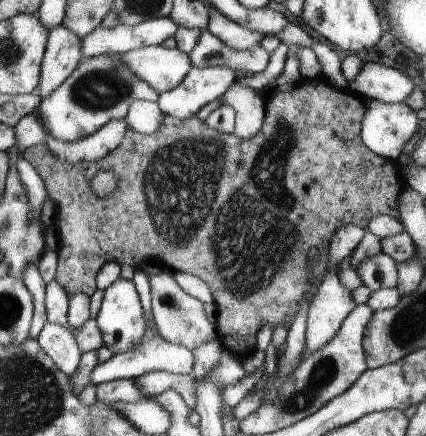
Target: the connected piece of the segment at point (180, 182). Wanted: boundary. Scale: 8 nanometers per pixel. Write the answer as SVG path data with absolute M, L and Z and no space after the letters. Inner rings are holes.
M304 80L302 84L298 82L298 86L292 90L292 92L286 92L286 94L276 94L276 96L268 96L264 100L266 104L266 118L264 118L264 124L262 128L250 138L250 140L240 140L236 138L232 132L230 134L222 134L214 128L210 128L206 122L202 122L200 118L190 116L186 120L178 120L178 118L172 118L172 116L166 116L162 126L150 134L150 136L144 136L144 134L138 134L134 130L128 130L126 128L126 134L122 138L122 142L110 150L106 156L102 156L100 160L94 160L94 162L68 162L64 158L58 158L54 156L54 152L48 148L48 144L36 144L36 146L30 146L26 148L20 156L28 160L28 164L38 172L38 176L44 180L44 188L48 192L48 198L52 198L54 206L56 206L56 214L54 214L54 226L56 226L56 236L58 236L58 264L56 264L56 282L66 290L66 294L72 298L74 294L86 294L88 298L96 292L96 270L104 264L104 262L118 262L120 266L128 264L132 266L134 270L136 268L142 268L142 266L160 266L168 272L182 272L182 276L194 276L194 278L202 278L210 288L212 288L212 296L216 300L216 332L218 332L218 340L222 344L224 350L230 350L232 354L236 356L246 356L250 354L254 348L256 348L256 332L260 328L262 322L270 322L274 328L278 324L286 324L290 326L290 322L294 320L296 316L296 310L298 310L298 302L304 294L304 288L306 288L306 282L312 280L316 284L320 284L316 280L322 278L324 270L326 270L326 264L328 264L328 246L330 246L330 240L334 236L334 232L344 226L344 224L354 224L354 226L360 226L360 228L366 228L366 224L370 222L372 216L376 214L384 214L384 216L392 216L392 218L398 218L398 194L400 190L404 188L406 180L400 176L398 168L396 168L396 162L390 162L374 152L370 152L364 142L362 142L362 120L364 120L364 114L366 114L366 108L364 108L364 98L352 94L350 90L340 90L340 88L334 88L332 84L324 84L326 80ZM98 172L112 172L114 178L116 178L116 188L114 192L108 196L108 198L98 198L92 190L90 190L90 182L92 178L98 174ZM316 248L318 250L318 258L310 260L310 250ZM286 316L292 316L290 320L284 320Z

